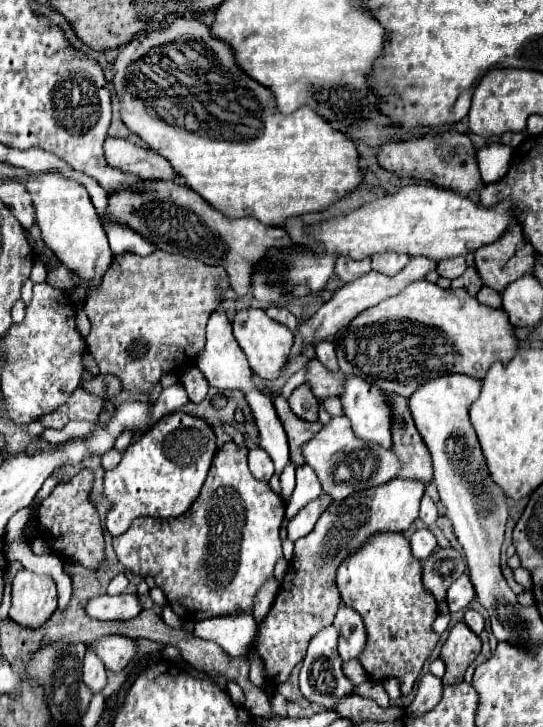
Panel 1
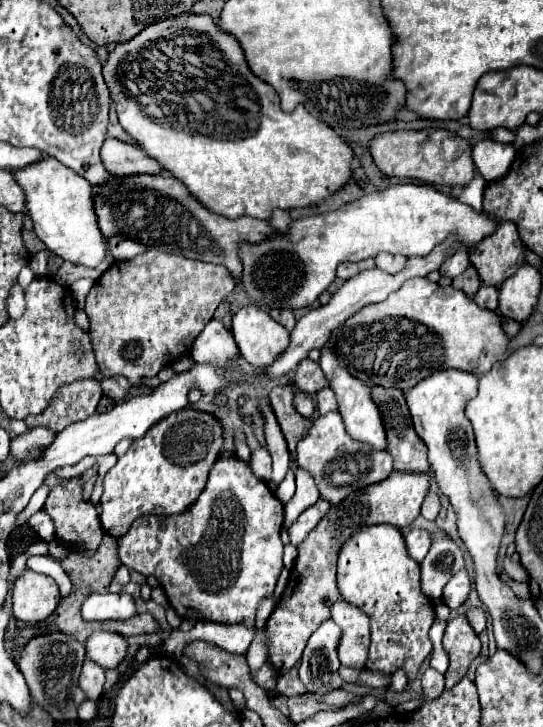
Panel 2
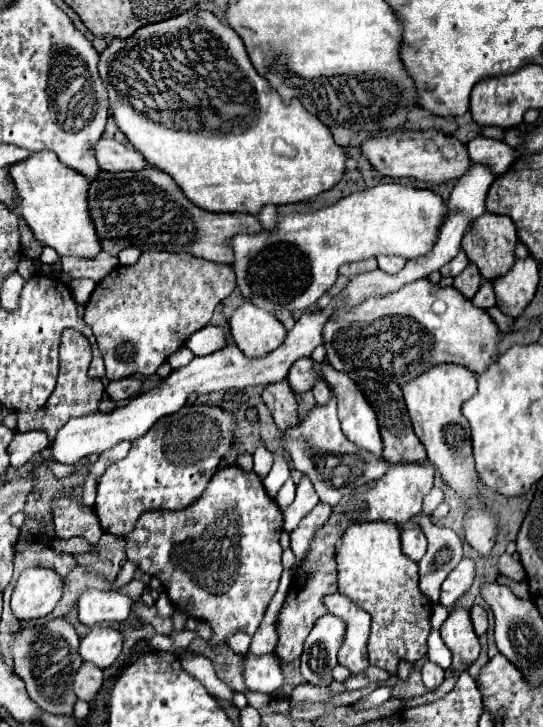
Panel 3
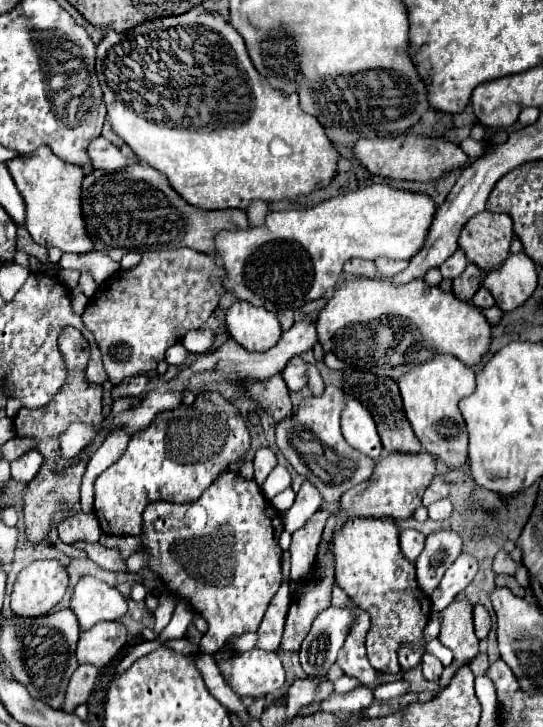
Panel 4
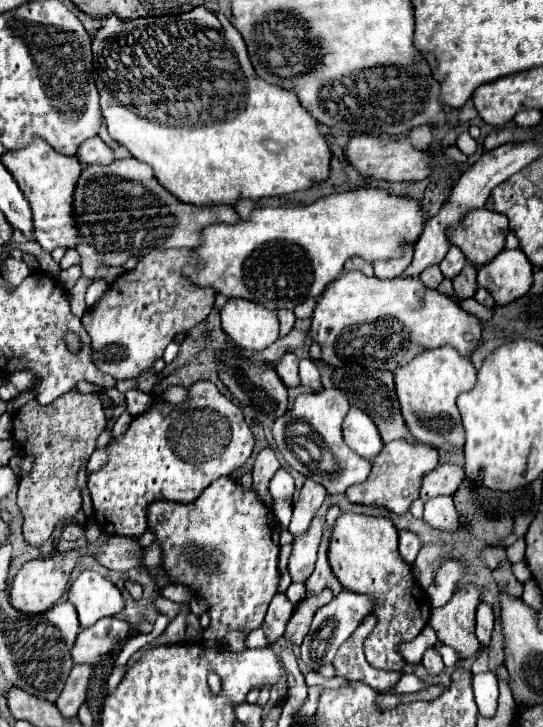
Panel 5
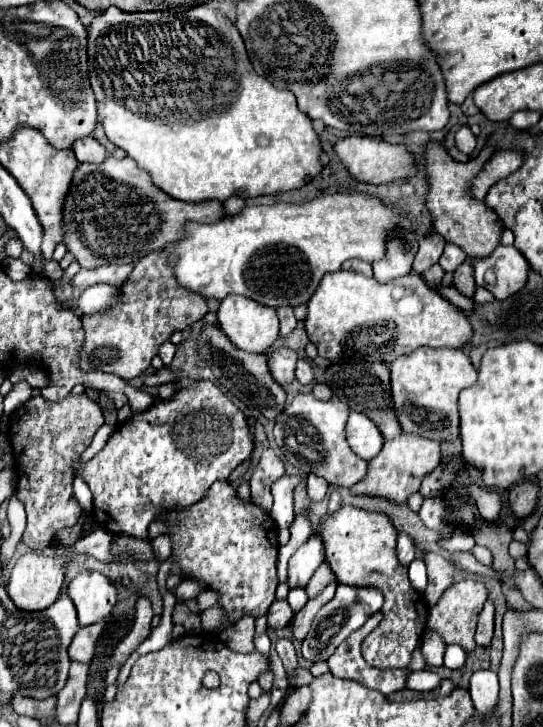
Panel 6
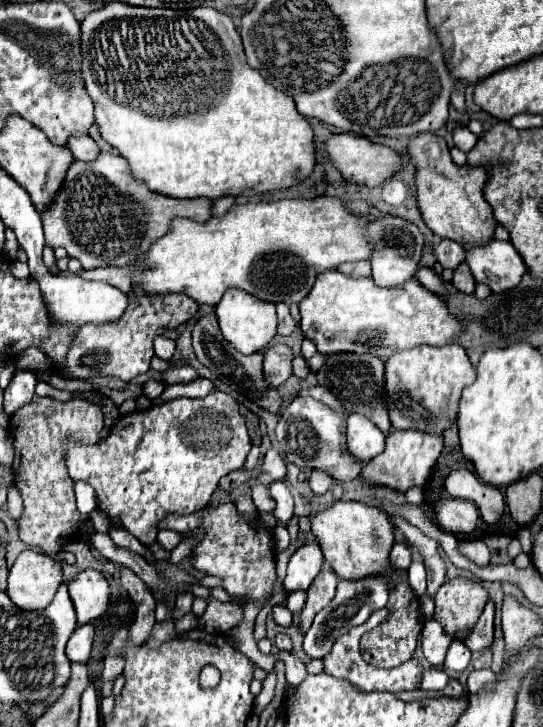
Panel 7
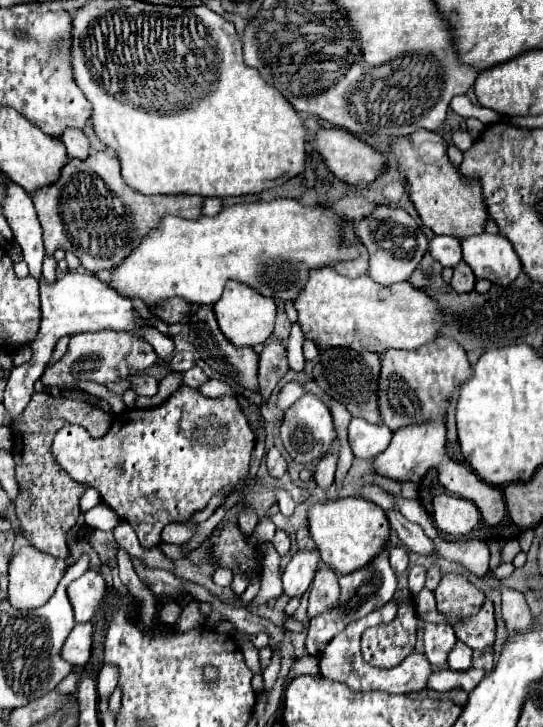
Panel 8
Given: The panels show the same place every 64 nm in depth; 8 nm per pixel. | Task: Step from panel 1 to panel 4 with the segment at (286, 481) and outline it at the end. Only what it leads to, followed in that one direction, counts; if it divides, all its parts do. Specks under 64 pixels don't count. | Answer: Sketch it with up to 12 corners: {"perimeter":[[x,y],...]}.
{"perimeter":[[292,488],[272,498],[276,510],[288,510],[294,504]]}

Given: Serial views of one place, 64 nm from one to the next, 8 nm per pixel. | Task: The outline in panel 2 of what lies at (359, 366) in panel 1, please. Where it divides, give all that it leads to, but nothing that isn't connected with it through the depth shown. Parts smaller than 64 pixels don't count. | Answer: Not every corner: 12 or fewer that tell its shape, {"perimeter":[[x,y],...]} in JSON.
{"perimeter":[[408,280],[330,332],[364,384],[504,360],[500,316]]}

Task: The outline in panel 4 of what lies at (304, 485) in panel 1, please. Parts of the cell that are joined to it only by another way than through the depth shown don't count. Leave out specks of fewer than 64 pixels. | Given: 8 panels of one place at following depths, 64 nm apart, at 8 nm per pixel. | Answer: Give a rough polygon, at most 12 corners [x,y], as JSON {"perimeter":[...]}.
{"perimeter":[[304,482],[284,516],[284,530],[300,530],[316,510],[322,494]]}

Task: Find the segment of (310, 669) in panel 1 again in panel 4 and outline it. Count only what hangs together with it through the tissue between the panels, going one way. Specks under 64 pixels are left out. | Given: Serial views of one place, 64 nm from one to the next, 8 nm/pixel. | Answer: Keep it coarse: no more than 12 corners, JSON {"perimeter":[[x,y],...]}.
{"perimeter":[[350,600],[316,616],[300,648],[308,676],[324,676],[356,620]]}

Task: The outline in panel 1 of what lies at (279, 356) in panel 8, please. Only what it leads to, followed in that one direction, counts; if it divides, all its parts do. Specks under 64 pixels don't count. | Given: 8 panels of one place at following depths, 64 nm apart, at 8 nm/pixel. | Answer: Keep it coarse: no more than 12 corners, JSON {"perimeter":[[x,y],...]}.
{"perimeter":[[318,360],[306,366],[306,384],[316,398],[340,396],[340,376]]}

